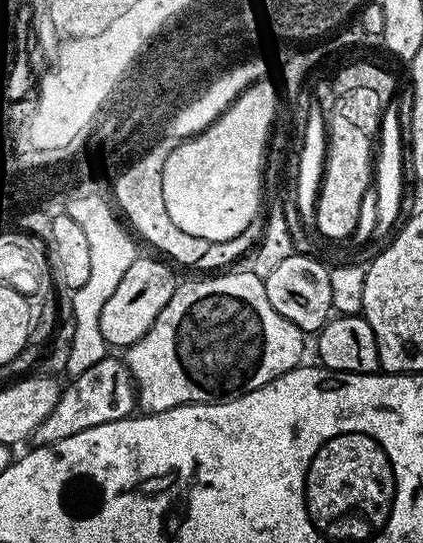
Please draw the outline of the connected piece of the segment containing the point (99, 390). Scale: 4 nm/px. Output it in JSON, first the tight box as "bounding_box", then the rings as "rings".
{"bounding_box":[33,354,137,445],"rings":[[[115,354],[105,355],[94,363],[79,377],[72,379],[67,388],[59,393],[57,406],[35,428],[33,440],[36,445],[61,442],[61,438],[73,438],[73,434],[81,434],[81,430],[89,430],[93,426],[101,426],[105,422],[125,420],[137,408],[137,389],[131,372],[122,359]]]}

